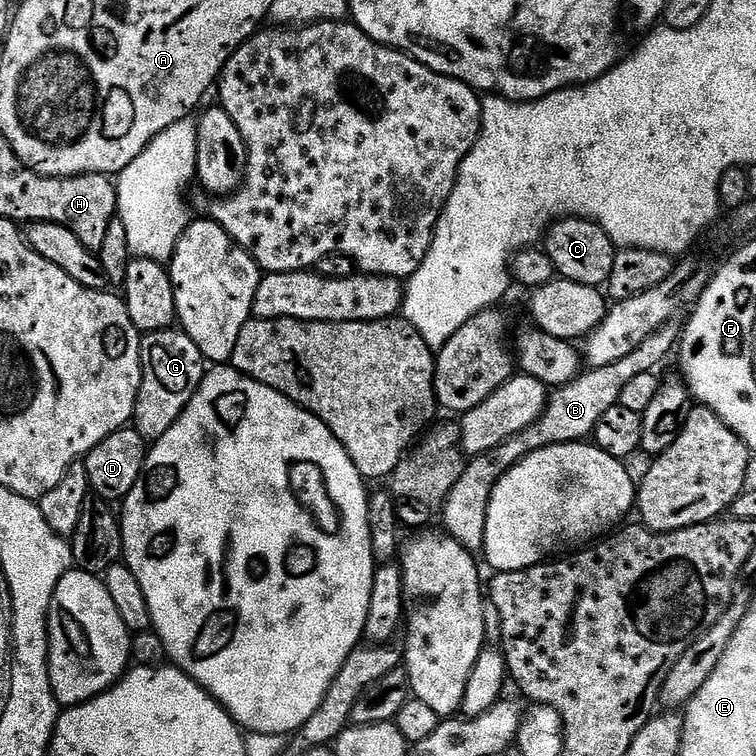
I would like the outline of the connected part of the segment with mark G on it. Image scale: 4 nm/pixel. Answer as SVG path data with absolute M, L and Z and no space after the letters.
M182 330L147 333L140 341L142 382L131 418L138 435L146 442L155 442L178 422L204 380L206 361L198 346Z

